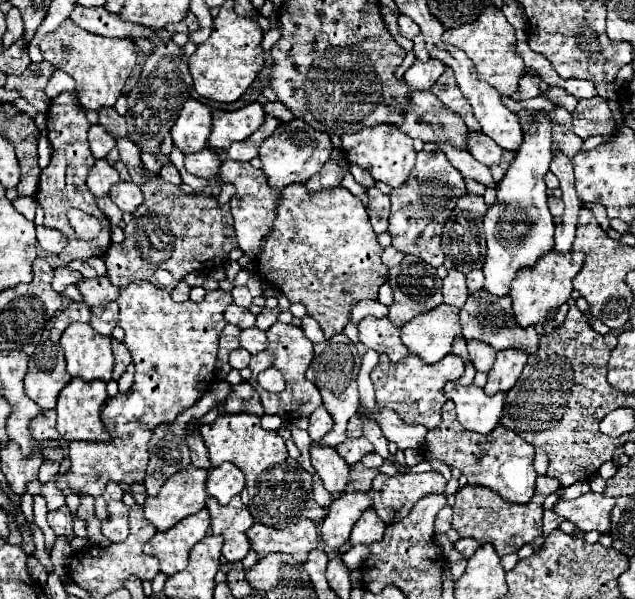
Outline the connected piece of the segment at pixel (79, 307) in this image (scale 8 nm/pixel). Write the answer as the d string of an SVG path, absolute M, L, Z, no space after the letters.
M72 302L68 308L64 308L56 316L52 330L50 330L50 340L58 342L62 332L66 330L66 326L70 326L72 322L90 322L90 308L84 306L84 302Z

